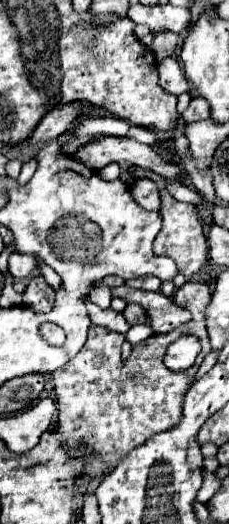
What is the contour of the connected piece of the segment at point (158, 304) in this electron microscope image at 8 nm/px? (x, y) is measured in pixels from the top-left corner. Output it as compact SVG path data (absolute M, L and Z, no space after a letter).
M116 287L112 289L114 297L122 297L126 303L138 303L148 311L148 323L156 333L170 333L178 329L178 325L184 325L190 321L190 313L176 305L170 297L164 297L160 293L148 293L142 289L130 289L130 287Z

